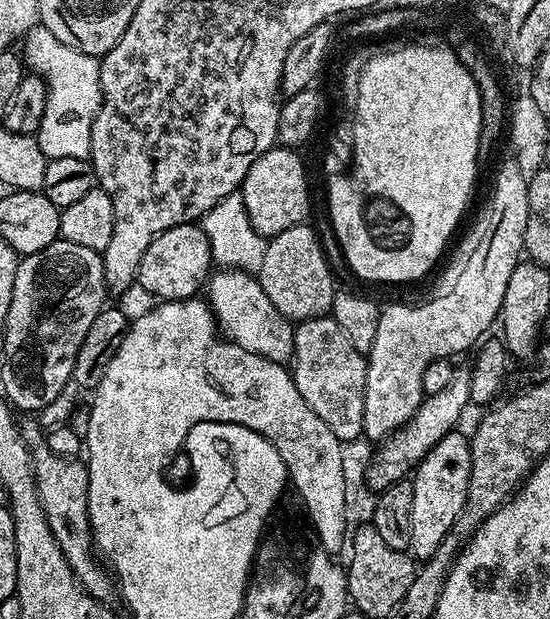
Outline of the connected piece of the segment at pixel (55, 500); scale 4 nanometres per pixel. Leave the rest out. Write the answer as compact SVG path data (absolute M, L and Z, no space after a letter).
M42 442L33 445L32 459L34 461L34 481L38 487L42 513L48 518L48 526L64 558L68 558L72 566L74 579L90 596L103 602L109 601L109 596L115 595L116 584L111 573L103 567L96 555L96 545L88 518L88 470L85 463L78 458L56 454Z

